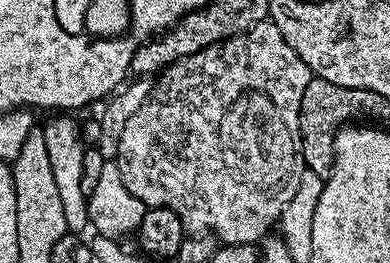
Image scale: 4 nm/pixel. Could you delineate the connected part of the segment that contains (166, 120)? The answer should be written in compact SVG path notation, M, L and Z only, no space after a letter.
M256 21L245 31L238 35L223 39L220 43L209 45L189 57L177 60L158 76L154 84L151 97L144 101L137 113L126 122L124 131L117 140L119 156L114 156L114 163L119 166L121 181L125 189L144 203L146 208L164 207L173 209L177 217L181 217L181 225L184 232L192 236L210 235L220 244L233 243L258 244L268 234L267 231L278 224L281 213L289 201L293 201L293 193L297 193L297 185L301 185L301 177L305 170L303 166L303 154L301 153L301 133L299 132L299 110L301 109L301 97L305 97L305 85L313 78L311 70L293 53L289 41L281 37L281 29L270 21Z

